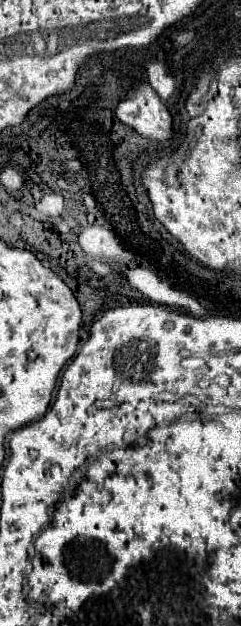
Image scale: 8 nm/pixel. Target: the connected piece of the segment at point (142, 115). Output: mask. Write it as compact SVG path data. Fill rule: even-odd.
M139 83L139 89L131 91L115 113L121 123L133 127L141 137L153 141L169 141L173 137L173 119L165 103L147 83Z

